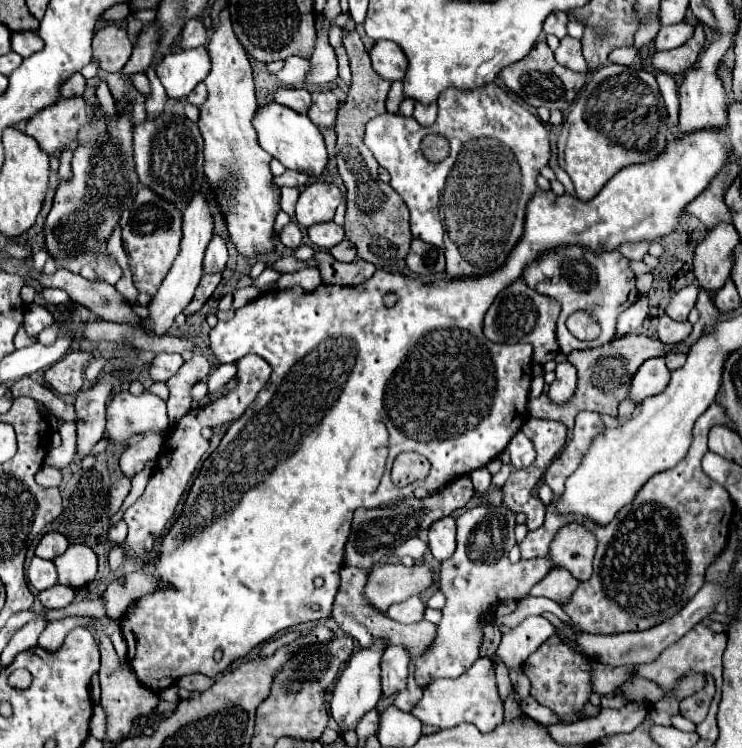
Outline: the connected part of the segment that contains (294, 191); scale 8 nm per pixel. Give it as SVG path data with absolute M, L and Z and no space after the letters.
M282 188L282 198L280 198L280 206L282 210L294 218L294 204L296 204L296 198L298 198L300 190L298 188Z

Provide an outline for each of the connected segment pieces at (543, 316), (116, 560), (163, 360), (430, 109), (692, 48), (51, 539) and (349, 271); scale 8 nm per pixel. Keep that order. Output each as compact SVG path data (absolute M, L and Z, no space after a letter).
M524 280L512 282L508 288L504 288L490 310L486 312L484 320L484 334L492 342L504 342L504 344L516 344L526 342L534 348L534 362L546 364L558 356L558 342L556 342L556 320L560 314L560 304L544 294L538 294L532 290Z
M114 546L114 548L110 550L108 560L110 560L110 568L112 568L112 570L118 570L118 566L120 566L120 564L126 560L124 548L122 548L122 546Z
M156 354L156 358L150 364L150 376L158 382L166 382L172 374L176 374L176 370L184 364L180 354Z
M436 102L432 104L416 104L414 108L414 118L422 124L422 126L430 126L434 120L436 120L436 114L438 114L438 106Z
M696 26L696 32L694 32L692 38L682 44L680 48L672 48L672 50L656 50L652 56L650 56L650 64L658 70L658 72L666 72L666 74L682 74L684 70L688 70L696 58L700 56L700 50L704 48L704 30L702 26Z
M48 532L40 538L40 542L36 546L36 556L46 558L46 560L54 560L56 556L60 556L68 548L68 544L70 542L60 532Z
M320 250L314 254L314 260L318 262L318 270L324 284L344 284L344 286L356 286L364 280L368 280L376 266L364 260L356 260L352 264L336 262L336 258L328 250Z

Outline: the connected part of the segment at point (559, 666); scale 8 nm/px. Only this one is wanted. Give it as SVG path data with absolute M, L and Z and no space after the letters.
M550 636L534 654L528 656L524 672L532 682L530 696L538 704L550 708L554 714L560 714L562 724L578 722L578 712L588 704L592 696L592 662L588 656L576 652L560 636Z

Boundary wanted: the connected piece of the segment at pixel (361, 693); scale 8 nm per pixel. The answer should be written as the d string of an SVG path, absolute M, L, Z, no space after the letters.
M376 638L368 648L360 648L358 652L354 652L350 656L350 660L344 664L342 674L336 678L334 682L334 690L332 690L332 702L330 702L330 714L332 718L338 722L340 732L344 732L346 728L356 728L356 722L368 712L372 710L380 696L382 696L382 688L380 688L380 660L382 654L388 646L386 638Z

